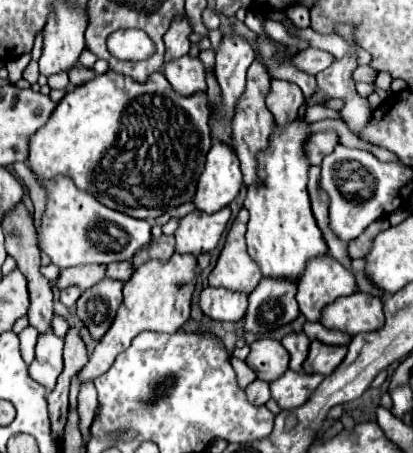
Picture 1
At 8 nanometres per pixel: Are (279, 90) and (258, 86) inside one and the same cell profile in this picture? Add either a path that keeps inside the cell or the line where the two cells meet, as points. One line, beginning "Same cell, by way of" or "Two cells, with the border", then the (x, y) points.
Two cells, with the border (271, 78), (270, 90), (269, 93), (266, 95), (265, 102), (267, 108), (270, 110), (270, 113), (272, 113), (272, 115), (274, 116), (275, 122)

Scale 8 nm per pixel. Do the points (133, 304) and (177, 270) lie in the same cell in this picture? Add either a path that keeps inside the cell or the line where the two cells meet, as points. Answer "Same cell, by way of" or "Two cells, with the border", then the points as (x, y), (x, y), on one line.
Same cell, by way of (152, 286)

